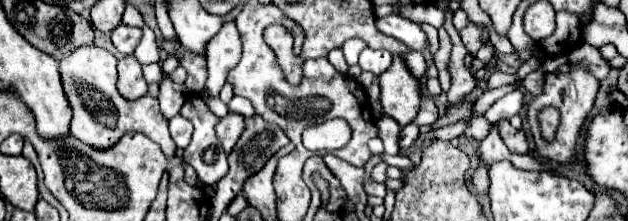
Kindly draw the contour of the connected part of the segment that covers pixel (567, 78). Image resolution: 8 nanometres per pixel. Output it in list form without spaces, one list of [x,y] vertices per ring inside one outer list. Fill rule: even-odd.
[[[564,64],[556,72],[546,74],[542,92],[538,96],[532,96],[532,100],[526,106],[526,120],[528,120],[532,138],[536,142],[536,154],[540,158],[544,158],[548,162],[554,162],[554,164],[562,164],[562,166],[574,164],[574,160],[576,160],[576,150],[574,148],[576,148],[576,142],[580,138],[580,130],[584,126],[584,120],[588,118],[590,110],[594,108],[594,100],[596,100],[596,94],[598,94],[598,84],[600,82],[584,66],[576,66],[576,64],[574,66]],[[544,106],[556,106],[560,110],[560,116],[562,116],[558,132],[556,132],[556,142],[552,142],[552,144],[546,144],[540,136],[540,130],[538,130],[536,116]]]

